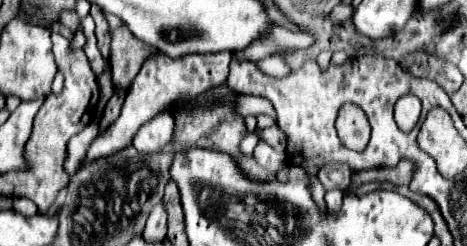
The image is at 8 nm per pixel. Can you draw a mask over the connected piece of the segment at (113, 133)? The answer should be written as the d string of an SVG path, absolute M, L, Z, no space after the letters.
M228 51L210 53L210 55L184 55L178 59L172 59L164 53L152 55L152 59L148 59L144 63L140 73L132 81L118 121L114 125L110 125L106 131L98 133L98 137L92 141L92 145L88 149L84 163L88 163L88 159L114 155L116 151L128 147L132 143L132 135L144 123L148 123L148 119L154 119L158 113L166 111L166 107L170 107L172 103L178 103L180 99L186 99L186 97L196 97L212 87L226 83L230 61L232 61L232 53L228 53Z

